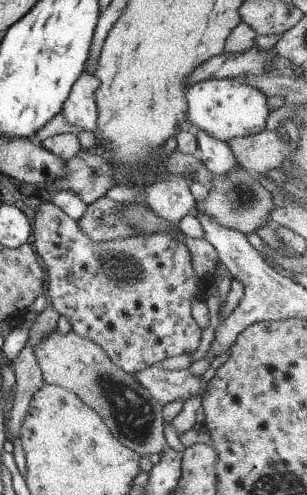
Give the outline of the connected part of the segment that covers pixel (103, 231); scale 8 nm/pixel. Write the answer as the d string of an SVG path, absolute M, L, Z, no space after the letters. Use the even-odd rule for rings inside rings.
M100 197L89 204L83 216L78 219L80 230L93 241L113 241L136 235L136 228L128 226L120 214L124 204L110 198Z

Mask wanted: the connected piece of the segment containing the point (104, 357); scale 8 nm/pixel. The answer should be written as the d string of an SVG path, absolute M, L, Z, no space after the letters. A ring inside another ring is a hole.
M58 330L52 332L50 336L46 336L40 346L34 348L34 356L41 365L42 376L46 383L62 386L65 389L73 391L88 406L91 406L105 420L106 426L113 432L113 435L124 446L130 448L140 456L151 456L152 454L160 454L165 449L166 438L164 436L164 418L162 408L164 405L158 402L149 392L140 384L131 374L116 366L114 362L108 358L108 355L95 342L90 342L86 338L82 338L74 331L68 334L60 334Z

